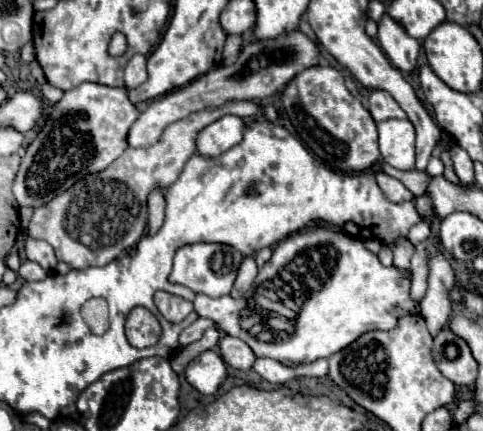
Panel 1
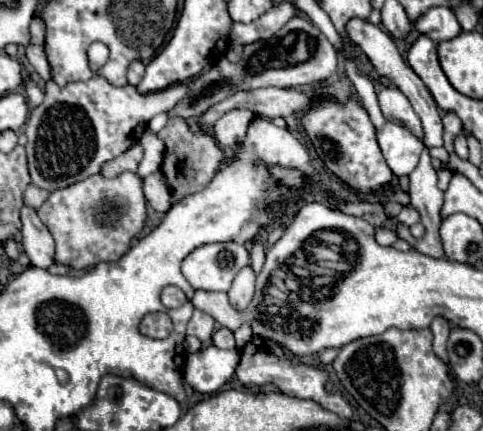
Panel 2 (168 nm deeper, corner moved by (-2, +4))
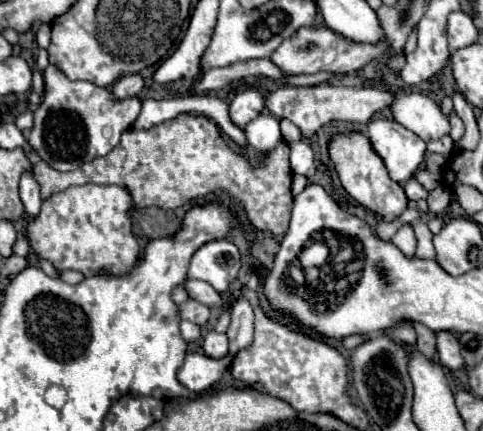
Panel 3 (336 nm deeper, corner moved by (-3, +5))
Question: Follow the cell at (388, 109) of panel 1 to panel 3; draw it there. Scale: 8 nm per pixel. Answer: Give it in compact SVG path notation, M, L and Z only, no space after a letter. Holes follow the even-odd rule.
M395 91L395 97L395 105L391 105L395 121L417 133L423 141L449 133L449 121L433 97L405 91Z

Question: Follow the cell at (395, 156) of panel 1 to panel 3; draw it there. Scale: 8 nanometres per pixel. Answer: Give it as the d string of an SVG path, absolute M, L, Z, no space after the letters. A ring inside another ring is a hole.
M371 119L367 137L395 183L403 185L421 167L425 157L425 141L403 125L387 119Z

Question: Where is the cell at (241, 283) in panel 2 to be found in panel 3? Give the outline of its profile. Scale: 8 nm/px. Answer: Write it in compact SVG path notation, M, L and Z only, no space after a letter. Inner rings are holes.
M239 299L231 307L231 323L227 329L229 339L229 355L237 355L239 351L251 347L253 343L253 309L247 301Z

